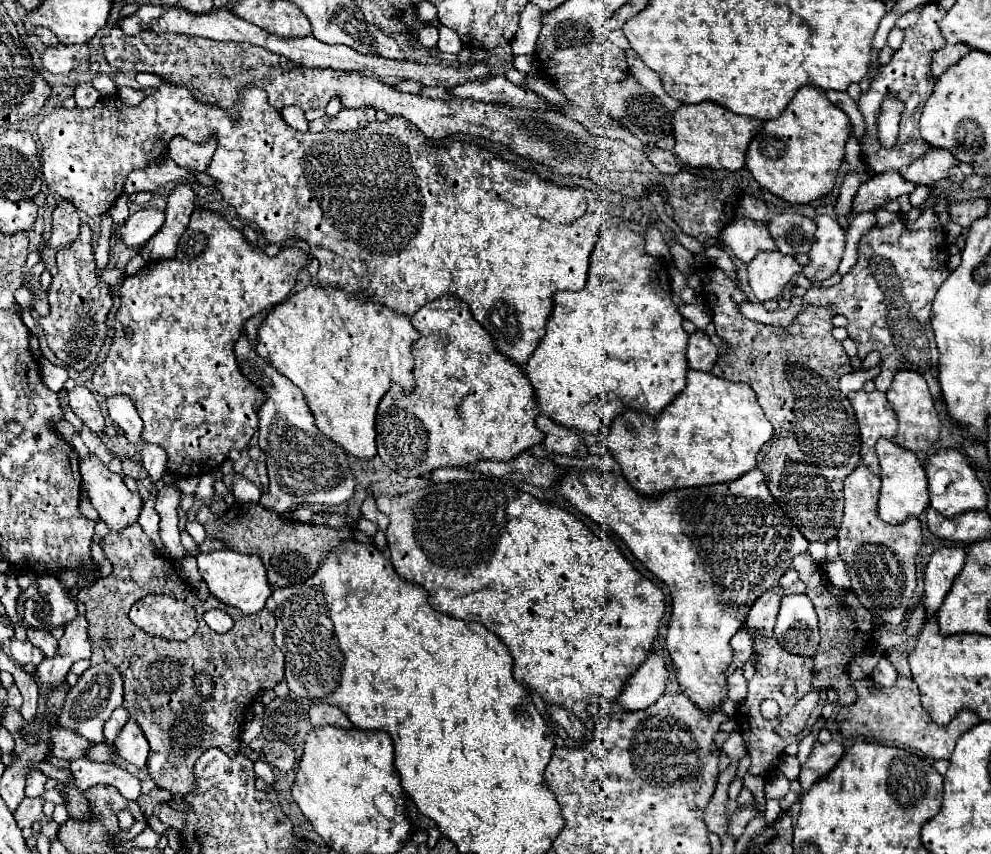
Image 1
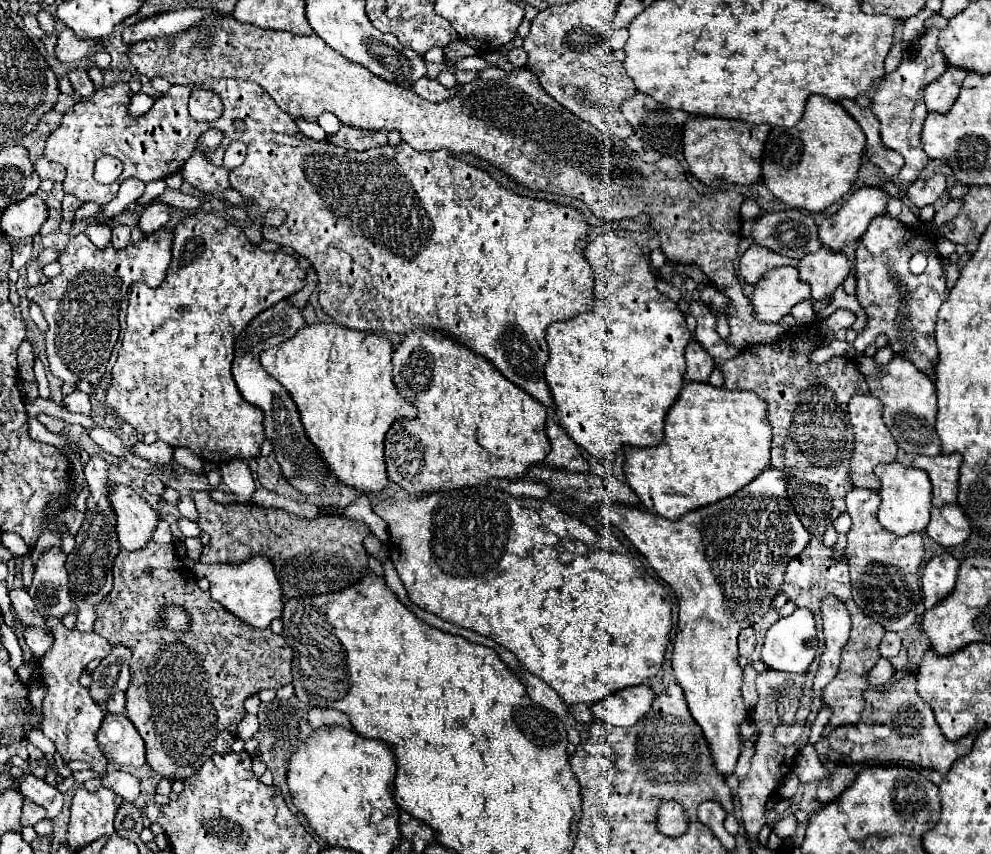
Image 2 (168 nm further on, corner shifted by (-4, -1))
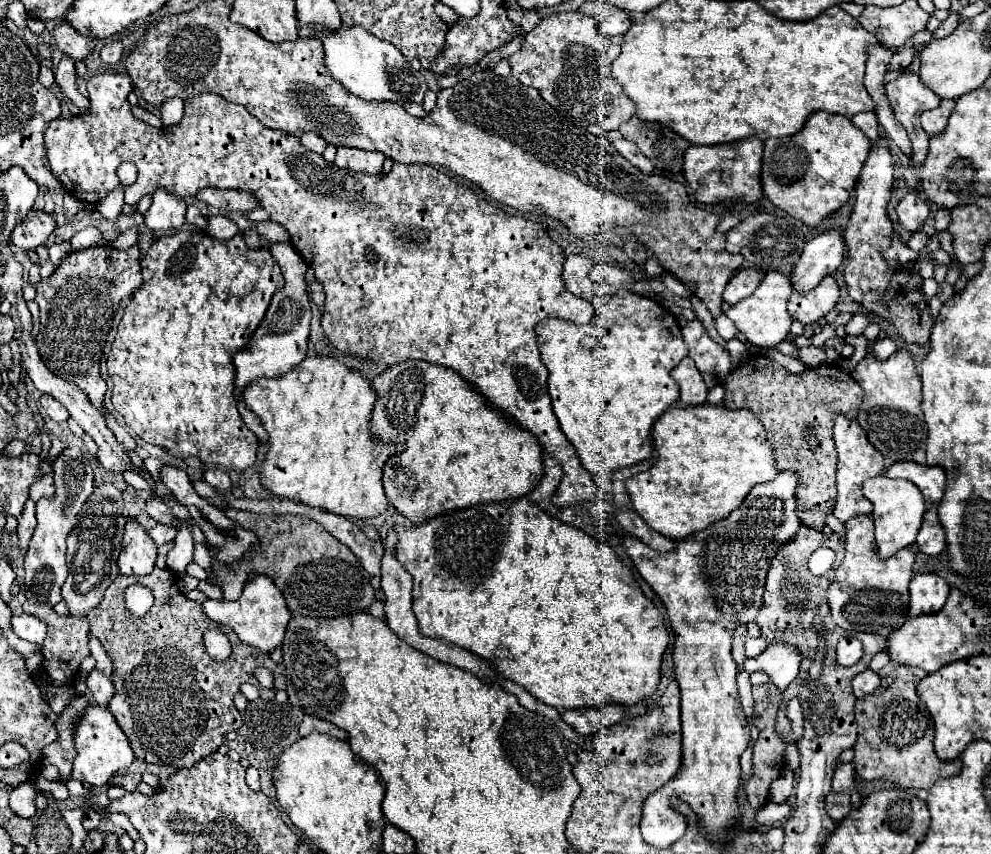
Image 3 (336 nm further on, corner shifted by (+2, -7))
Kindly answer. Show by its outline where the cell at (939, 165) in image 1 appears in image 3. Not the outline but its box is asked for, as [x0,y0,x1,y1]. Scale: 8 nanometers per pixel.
[897,193,931,233]

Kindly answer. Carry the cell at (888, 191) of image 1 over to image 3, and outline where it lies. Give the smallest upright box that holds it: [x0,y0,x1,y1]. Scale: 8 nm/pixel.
[791,231,843,293]

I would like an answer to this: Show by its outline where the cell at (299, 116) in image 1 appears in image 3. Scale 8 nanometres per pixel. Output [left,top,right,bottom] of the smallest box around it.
[301,133,325,153]

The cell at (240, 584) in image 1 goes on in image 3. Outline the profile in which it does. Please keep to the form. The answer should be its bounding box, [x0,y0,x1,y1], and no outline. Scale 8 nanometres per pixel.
[203,575,291,653]

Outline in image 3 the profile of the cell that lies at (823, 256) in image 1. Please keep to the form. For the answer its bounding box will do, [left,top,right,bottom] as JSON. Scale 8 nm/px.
[789,277,839,325]

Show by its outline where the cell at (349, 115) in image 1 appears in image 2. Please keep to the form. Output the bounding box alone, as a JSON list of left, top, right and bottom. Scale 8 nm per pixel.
[327,125,387,151]

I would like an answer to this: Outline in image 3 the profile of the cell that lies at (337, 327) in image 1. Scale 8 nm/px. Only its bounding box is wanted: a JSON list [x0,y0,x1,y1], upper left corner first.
[243,357,397,521]

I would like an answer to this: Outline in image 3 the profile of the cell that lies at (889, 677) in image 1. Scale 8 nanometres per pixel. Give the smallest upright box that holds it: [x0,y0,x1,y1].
[851,669,879,699]

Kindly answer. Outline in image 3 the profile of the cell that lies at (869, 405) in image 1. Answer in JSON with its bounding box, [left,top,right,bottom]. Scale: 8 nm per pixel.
[833,417,885,521]

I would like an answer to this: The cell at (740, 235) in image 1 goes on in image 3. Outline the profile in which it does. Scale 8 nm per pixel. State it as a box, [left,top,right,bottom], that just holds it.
[723,269,763,305]

